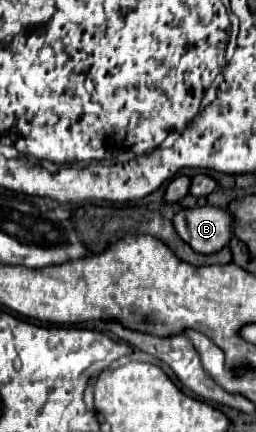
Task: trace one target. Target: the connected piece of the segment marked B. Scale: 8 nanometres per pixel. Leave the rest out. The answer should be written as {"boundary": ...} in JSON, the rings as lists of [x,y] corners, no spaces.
{"boundary":[[[218,207],[182,209],[172,217],[176,233],[198,253],[216,253],[230,241],[230,213]]]}

